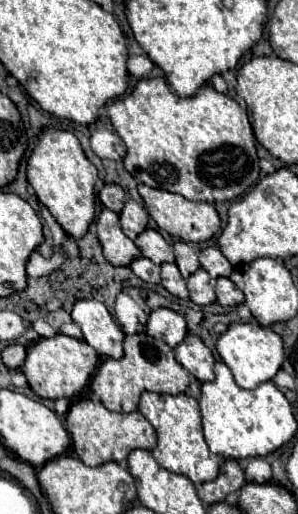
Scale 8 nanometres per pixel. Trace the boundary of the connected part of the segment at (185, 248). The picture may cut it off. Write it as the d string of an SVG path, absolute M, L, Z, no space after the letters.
M175 241L173 249L175 249L175 257L177 257L177 267L179 267L179 271L181 271L181 275L185 279L201 267L199 265L199 259L197 259L197 253L187 243Z

